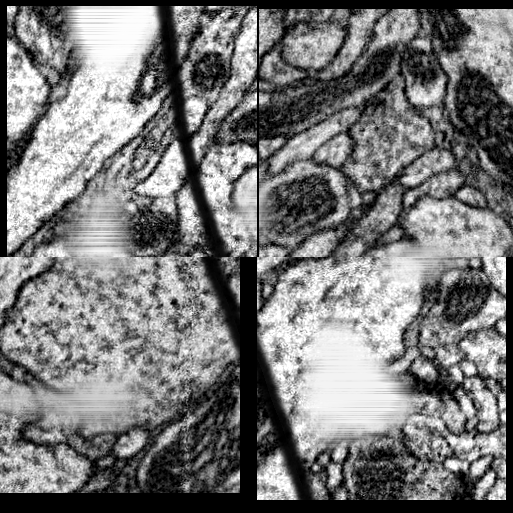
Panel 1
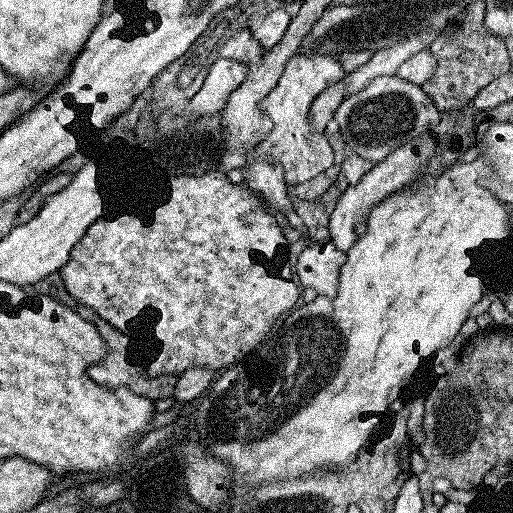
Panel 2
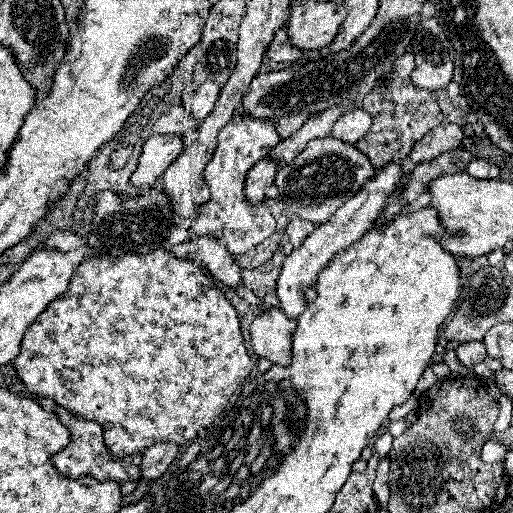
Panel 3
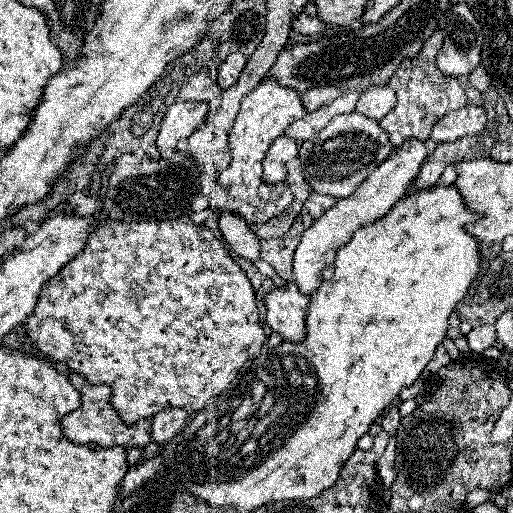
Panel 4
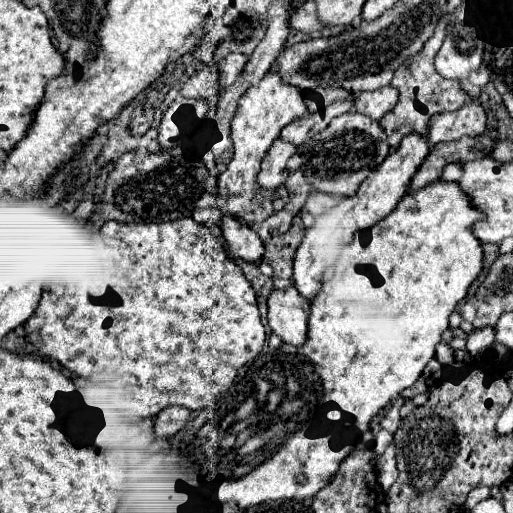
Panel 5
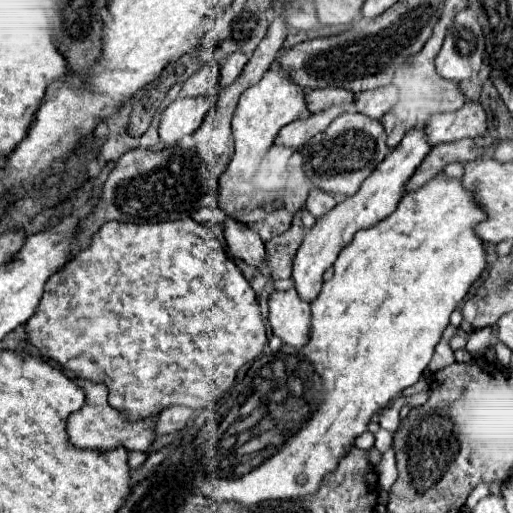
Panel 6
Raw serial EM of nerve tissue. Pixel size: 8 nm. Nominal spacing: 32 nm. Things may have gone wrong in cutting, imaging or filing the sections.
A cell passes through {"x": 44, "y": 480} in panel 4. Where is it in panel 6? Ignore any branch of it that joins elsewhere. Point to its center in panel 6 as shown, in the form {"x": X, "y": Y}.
{"x": 4, "y": 458}

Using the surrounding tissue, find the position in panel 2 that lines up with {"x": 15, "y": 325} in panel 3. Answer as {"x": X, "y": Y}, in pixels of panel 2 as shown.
{"x": 65, "y": 235}

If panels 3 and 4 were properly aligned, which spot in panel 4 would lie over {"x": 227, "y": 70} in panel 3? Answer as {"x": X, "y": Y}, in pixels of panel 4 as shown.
{"x": 254, "y": 41}

